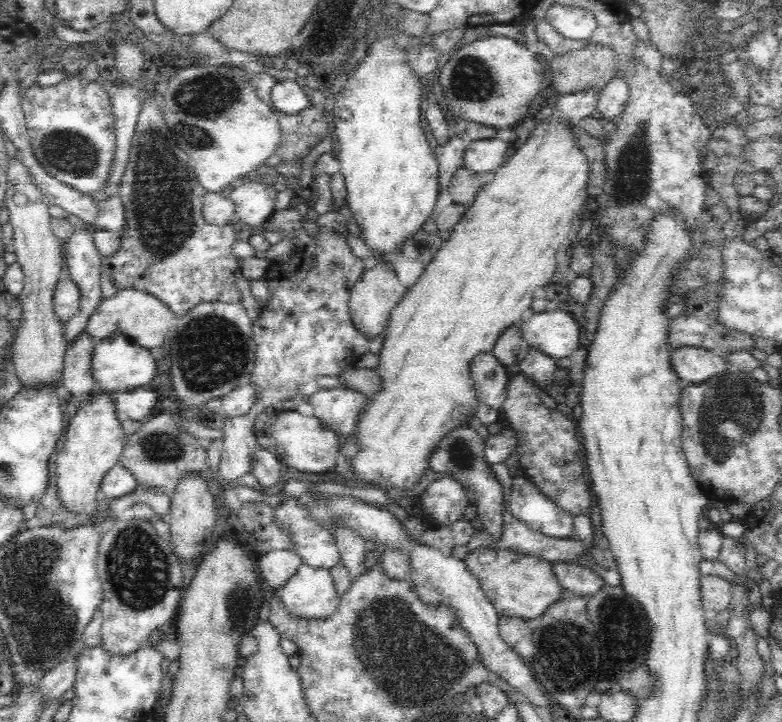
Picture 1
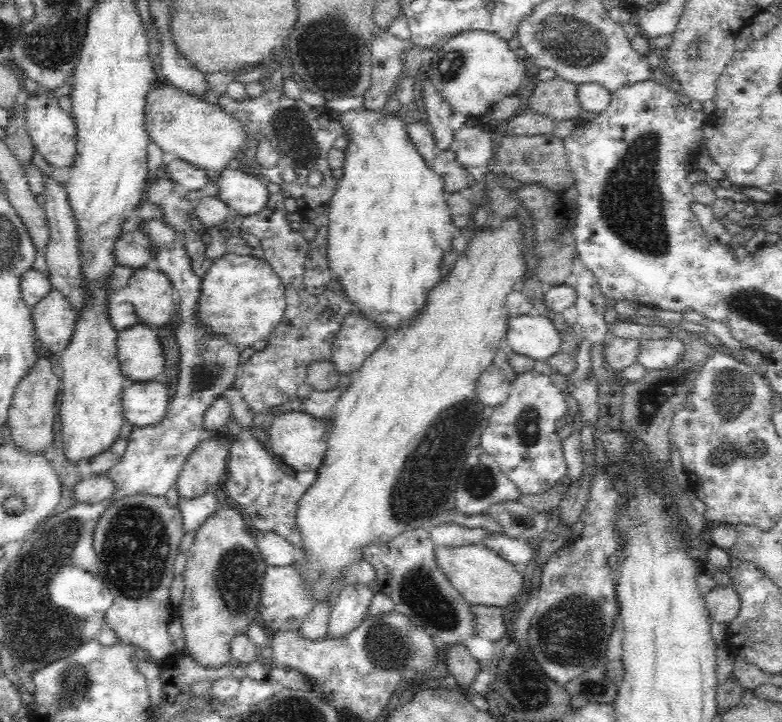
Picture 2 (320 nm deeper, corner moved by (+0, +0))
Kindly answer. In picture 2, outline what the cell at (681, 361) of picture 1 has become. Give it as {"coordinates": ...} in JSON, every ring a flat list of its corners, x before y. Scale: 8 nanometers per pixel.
{"coordinates":[[679,335,644,338,638,340,636,362,645,370,663,370,668,366,674,366,682,354,684,345]]}

